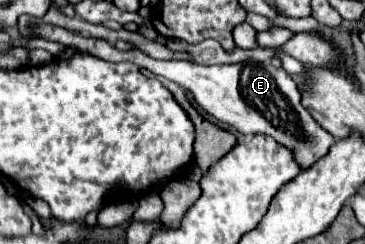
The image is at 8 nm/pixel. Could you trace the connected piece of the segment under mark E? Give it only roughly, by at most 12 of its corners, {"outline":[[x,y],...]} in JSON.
{"outline":[[54,24],[38,38],[130,60],[192,92],[240,134],[268,134],[300,168],[334,144],[282,68],[200,66],[118,50]]}

